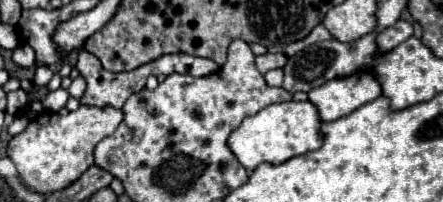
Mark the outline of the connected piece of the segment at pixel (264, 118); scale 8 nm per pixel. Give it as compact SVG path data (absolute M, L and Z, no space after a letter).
M306 100L306 102L280 102L280 104L270 104L264 110L260 110L254 116L248 116L228 138L230 150L236 154L240 164L252 172L258 168L262 162L270 164L280 164L288 158L318 150L324 142L322 136L322 120L318 116L318 108Z

